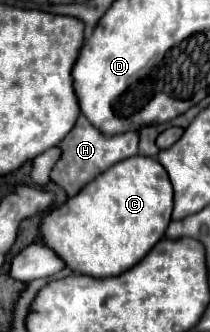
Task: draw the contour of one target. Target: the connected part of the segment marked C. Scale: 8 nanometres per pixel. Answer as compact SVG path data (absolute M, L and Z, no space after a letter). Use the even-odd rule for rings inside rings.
M134 155L98 175L76 197L44 215L42 243L52 247L70 269L92 277L116 277L132 269L164 237L170 223L174 189L156 157Z

